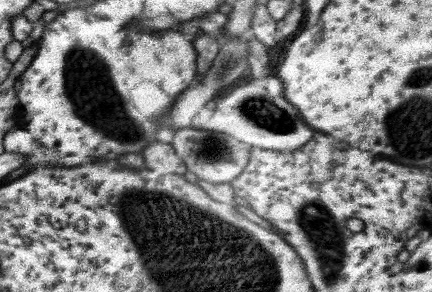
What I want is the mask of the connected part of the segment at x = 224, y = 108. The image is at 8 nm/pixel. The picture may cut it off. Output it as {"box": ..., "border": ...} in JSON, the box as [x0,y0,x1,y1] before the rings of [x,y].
{"box":[199,76,313,151],"border":[[[279,76],[251,80],[229,91],[225,97],[217,97],[212,104],[213,115],[199,129],[226,133],[252,147],[268,150],[293,151],[305,145],[313,137],[313,129],[301,123],[297,107],[293,107],[284,96],[284,89]]]}

